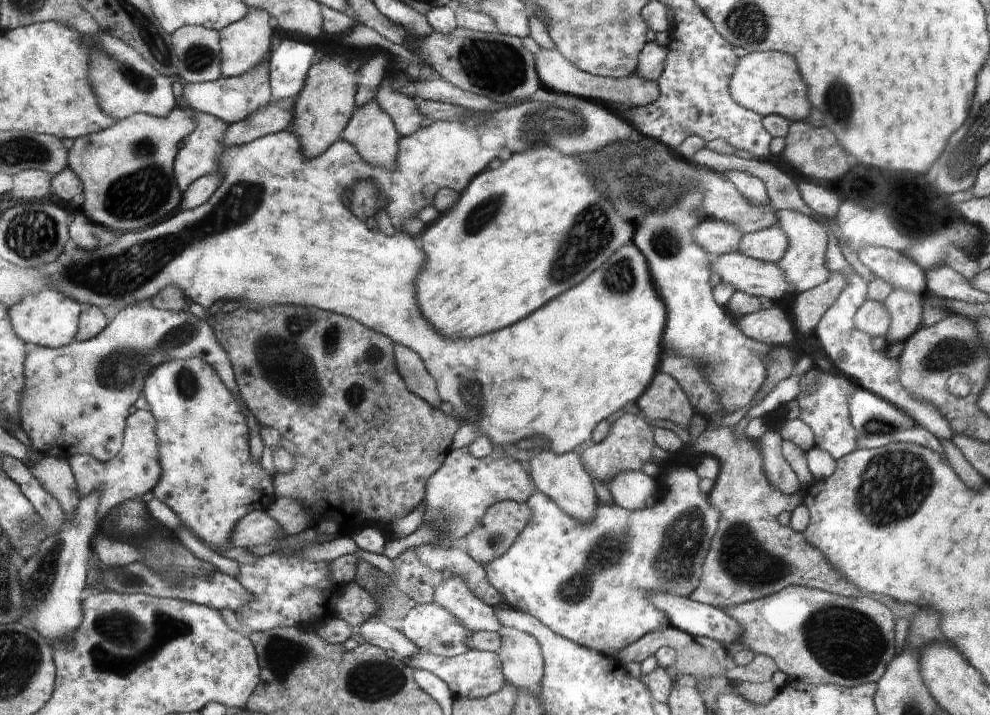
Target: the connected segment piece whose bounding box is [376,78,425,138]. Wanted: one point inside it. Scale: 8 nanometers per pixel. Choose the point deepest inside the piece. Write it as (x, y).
(403, 110)

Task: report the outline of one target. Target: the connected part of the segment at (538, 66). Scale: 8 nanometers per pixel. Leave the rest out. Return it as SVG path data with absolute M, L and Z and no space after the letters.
M553 47L552 50L542 49L534 55L534 66L538 80L543 88L551 94L569 95L579 97L580 99L588 99L592 102L616 102L616 104L624 104L628 107L648 106L654 104L660 96L658 82L652 80L644 80L642 76L634 74L614 80L614 78L602 78L585 71L580 71L576 66L572 66L568 60L564 60L564 56Z

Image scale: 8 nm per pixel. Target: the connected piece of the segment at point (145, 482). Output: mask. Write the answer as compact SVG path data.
M134 410L129 419L125 448L117 459L102 462L92 454L76 454L73 459L79 493L88 496L96 490L102 490L102 502L98 518L106 522L110 514L130 500L142 500L150 491L154 491L162 480L162 462L160 462L160 440L158 440L158 418L152 410Z

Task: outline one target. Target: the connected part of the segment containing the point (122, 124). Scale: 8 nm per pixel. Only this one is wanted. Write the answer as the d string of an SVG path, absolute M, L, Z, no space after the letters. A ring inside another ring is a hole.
M182 100L166 118L150 114L131 115L117 121L113 128L76 140L70 151L70 165L85 184L85 194L79 202L81 211L92 222L118 235L144 231L178 214L185 199L185 190L177 180L175 165L183 141L198 128L198 114L200 111L194 110L190 102Z

